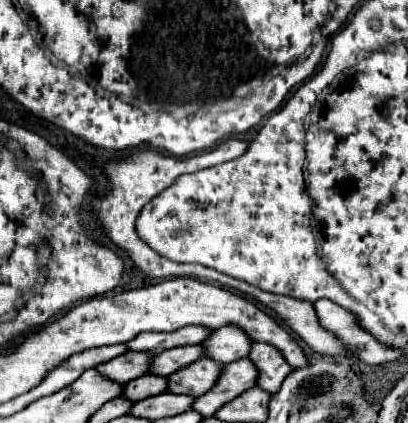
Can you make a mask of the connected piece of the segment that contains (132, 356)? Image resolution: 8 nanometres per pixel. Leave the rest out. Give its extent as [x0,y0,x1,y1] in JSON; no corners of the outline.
[98,351,154,383]

